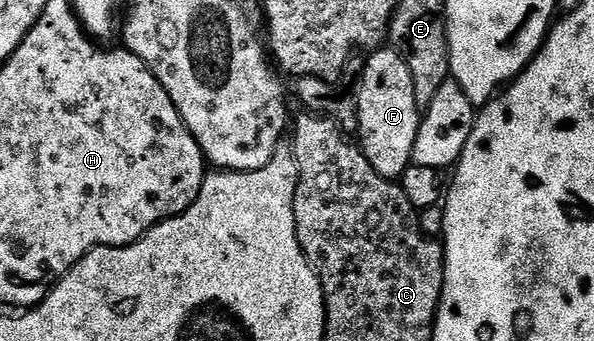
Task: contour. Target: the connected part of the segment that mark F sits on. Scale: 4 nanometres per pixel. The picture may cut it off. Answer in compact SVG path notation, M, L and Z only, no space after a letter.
M379 48L369 55L362 79L356 85L358 96L357 141L362 155L380 176L401 179L414 161L414 145L420 121L416 104L416 88L412 88L412 72L397 49Z

